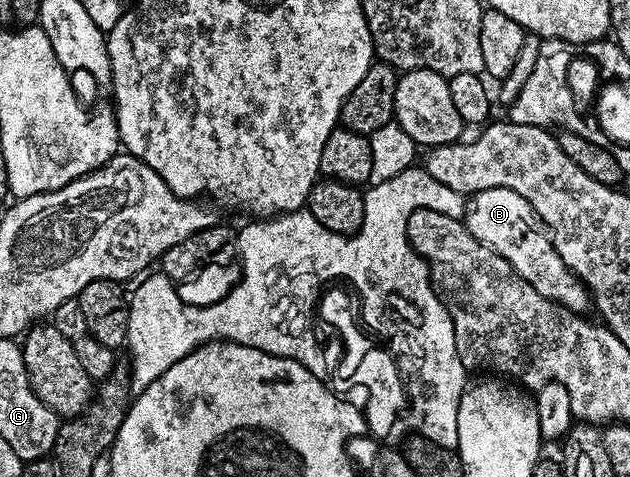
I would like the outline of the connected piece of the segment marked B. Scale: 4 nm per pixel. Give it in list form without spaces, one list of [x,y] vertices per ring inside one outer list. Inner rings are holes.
[[[510,189],[479,191],[468,198],[463,220],[465,226],[471,231],[471,235],[475,235],[475,239],[479,239],[481,245],[495,251],[503,259],[507,259],[507,263],[511,263],[514,271],[523,279],[527,279],[527,283],[531,283],[531,287],[535,287],[535,291],[539,291],[539,295],[557,302],[558,305],[567,306],[574,313],[584,314],[585,308],[590,308],[591,294],[585,288],[585,282],[578,281],[577,276],[567,267],[567,263],[563,263],[563,259],[559,259],[559,251],[555,251],[553,240],[550,239],[545,225],[537,217],[531,203],[527,203],[527,199],[523,199],[523,195],[515,195],[515,191]]]

